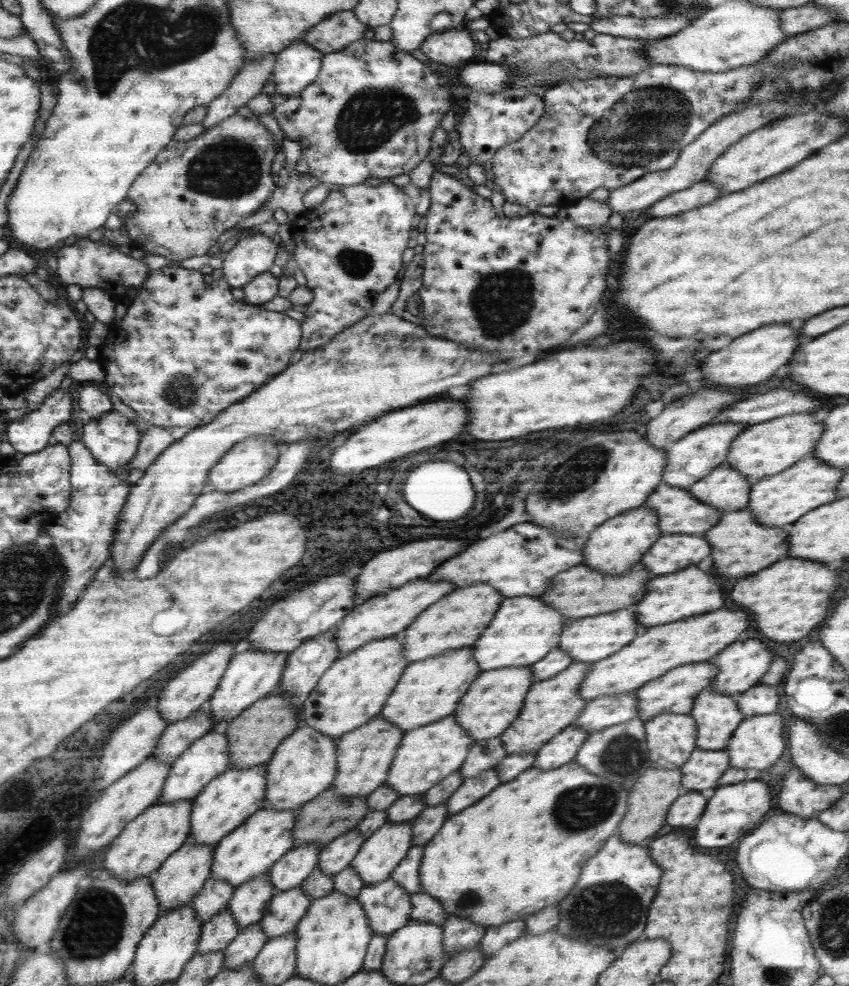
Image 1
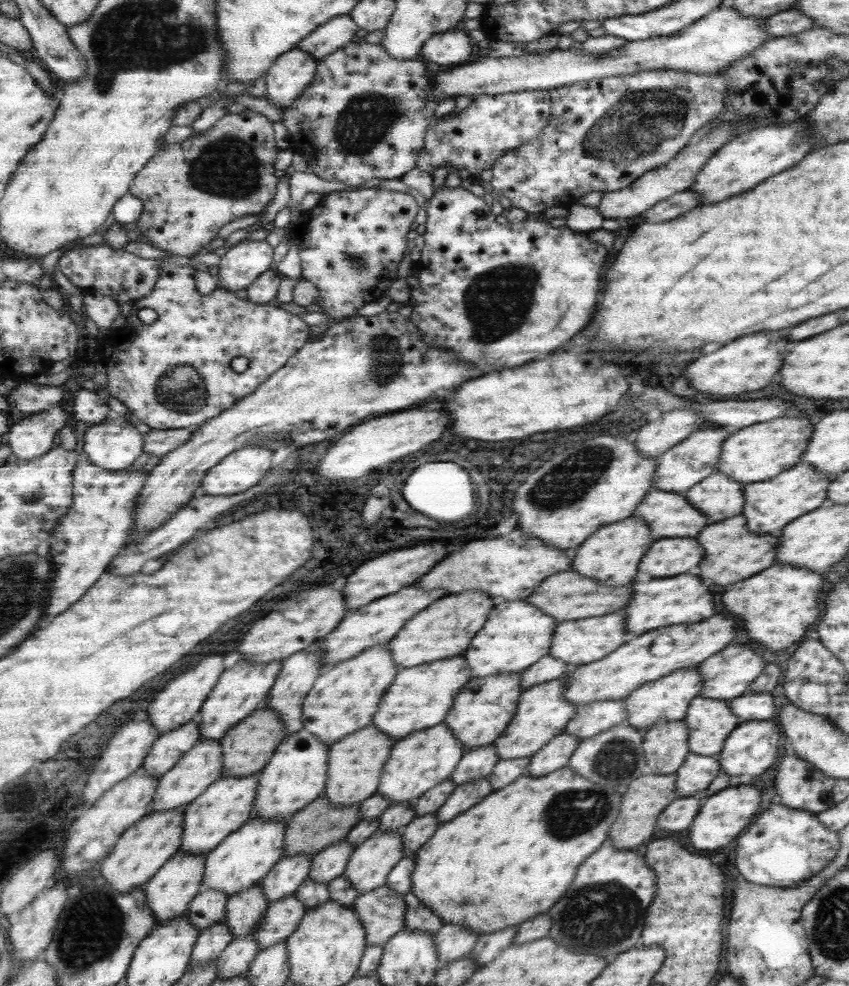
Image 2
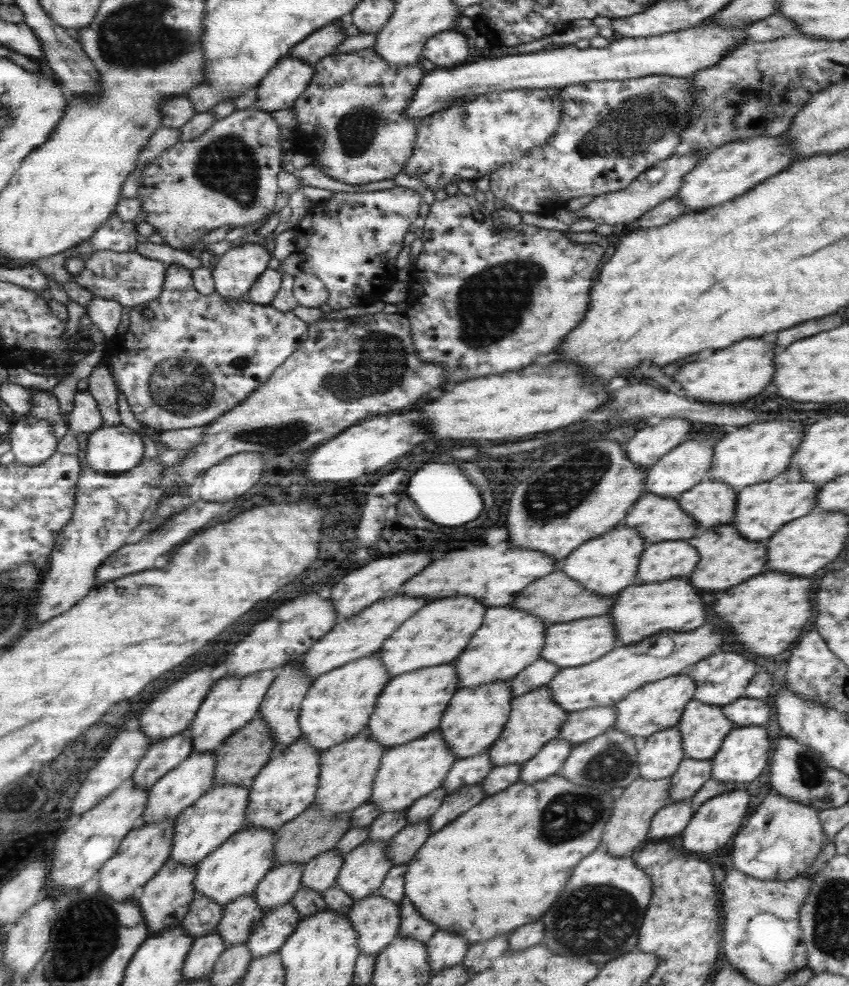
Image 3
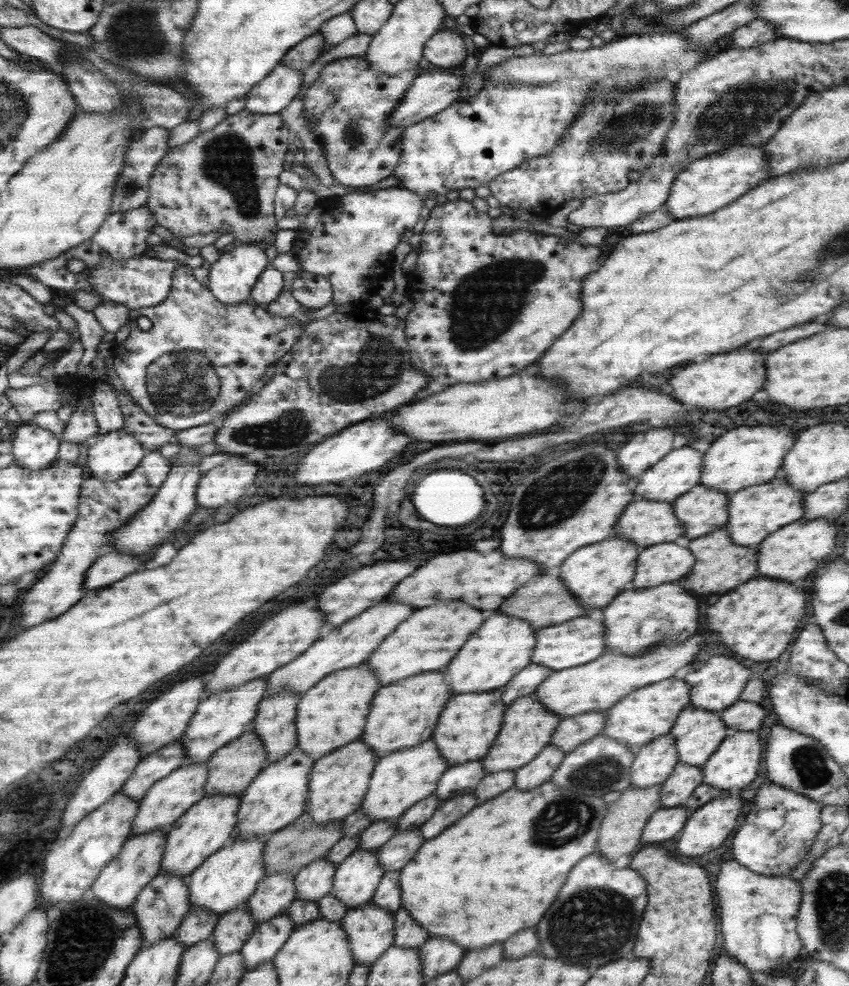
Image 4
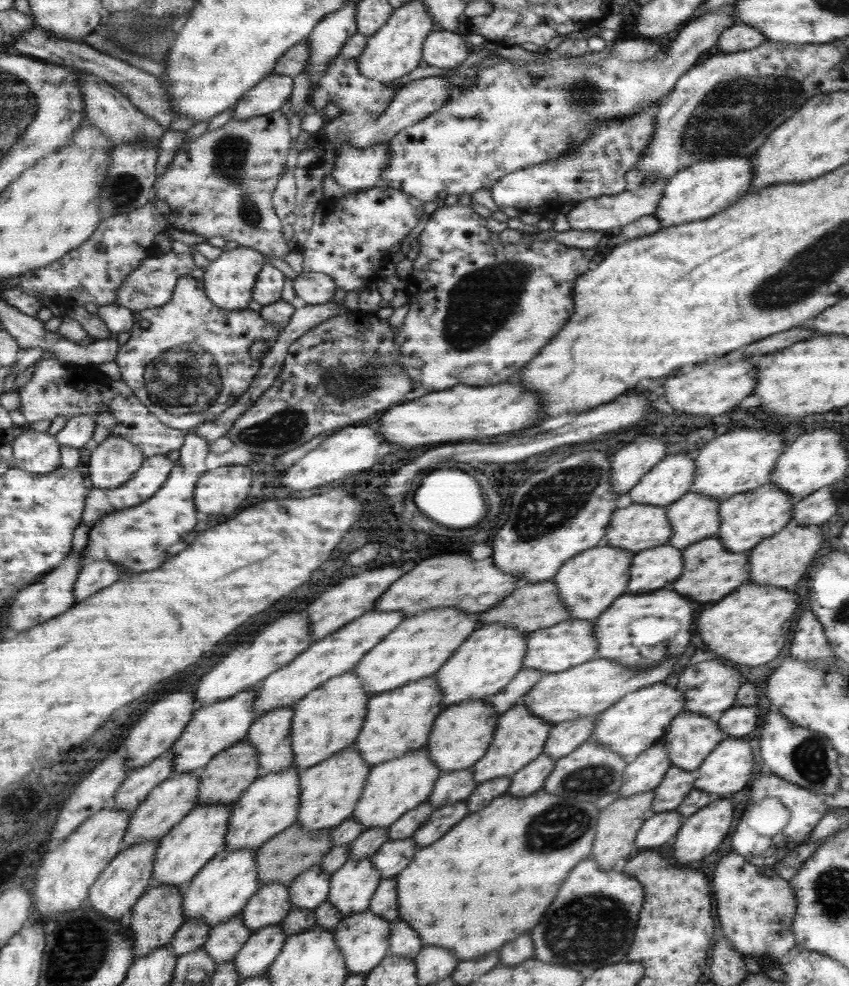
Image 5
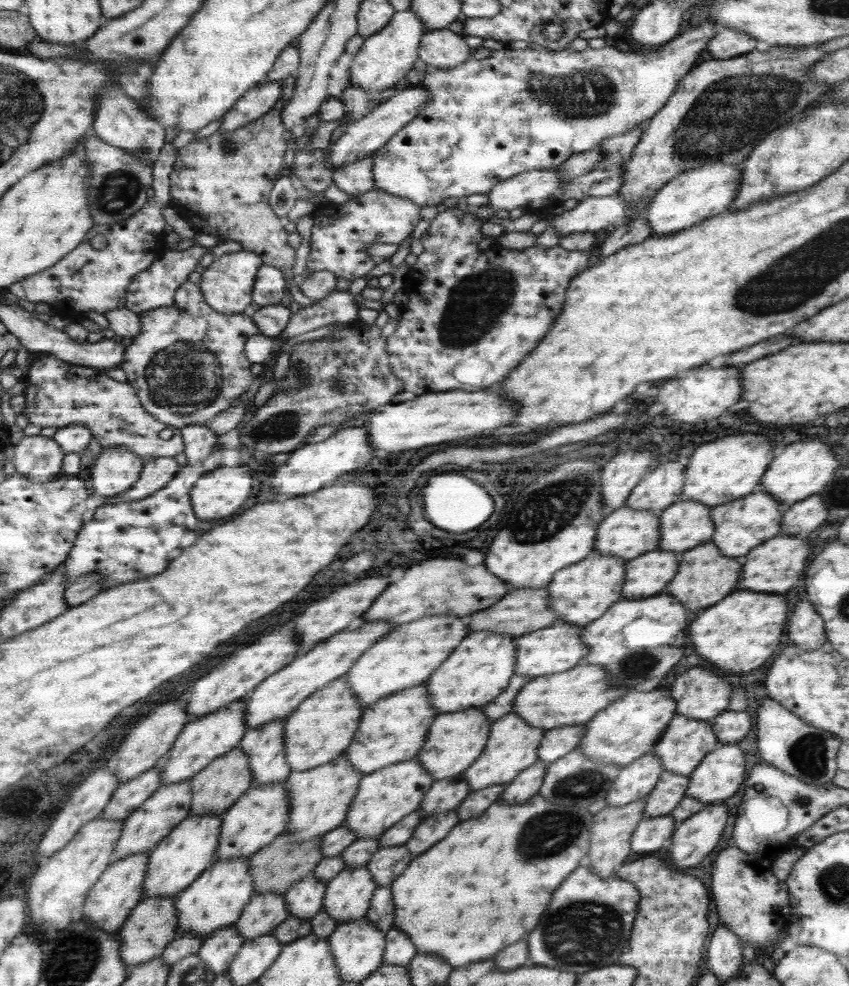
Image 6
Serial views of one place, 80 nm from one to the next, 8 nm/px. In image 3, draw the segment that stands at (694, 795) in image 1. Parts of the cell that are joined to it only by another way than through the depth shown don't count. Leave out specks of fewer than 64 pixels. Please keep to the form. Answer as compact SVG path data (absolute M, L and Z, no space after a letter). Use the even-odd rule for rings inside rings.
M671 801L659 808L652 816L647 833L647 841L679 834L686 827L695 808L689 801Z

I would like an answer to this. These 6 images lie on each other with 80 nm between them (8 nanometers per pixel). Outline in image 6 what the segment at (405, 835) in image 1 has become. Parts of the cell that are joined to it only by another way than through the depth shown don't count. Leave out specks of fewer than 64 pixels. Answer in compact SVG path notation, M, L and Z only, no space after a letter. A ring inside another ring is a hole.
M364 867L343 869L324 886L322 910L335 924L361 920L377 888Z

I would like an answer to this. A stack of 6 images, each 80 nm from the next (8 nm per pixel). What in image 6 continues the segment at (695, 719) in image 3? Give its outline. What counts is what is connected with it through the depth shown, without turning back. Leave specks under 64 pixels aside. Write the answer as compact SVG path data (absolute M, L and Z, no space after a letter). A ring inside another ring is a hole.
M675 714L669 719L665 730L654 744L653 752L658 756L663 771L688 777L701 759L717 745L717 742L716 734L708 721Z

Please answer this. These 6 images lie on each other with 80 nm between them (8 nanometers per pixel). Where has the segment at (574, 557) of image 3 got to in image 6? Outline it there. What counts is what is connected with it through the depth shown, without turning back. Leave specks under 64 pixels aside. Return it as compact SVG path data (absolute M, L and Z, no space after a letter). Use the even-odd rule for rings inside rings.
M595 549L585 555L580 561L560 568L553 573L551 580L547 583L546 589L548 590L548 605L552 608L555 616L558 618L557 623L563 623L567 625L573 625L583 628L588 622L595 620L598 616L601 616L610 604L613 604L616 600L619 600L622 596L622 584L624 581L624 560L611 555L602 555Z

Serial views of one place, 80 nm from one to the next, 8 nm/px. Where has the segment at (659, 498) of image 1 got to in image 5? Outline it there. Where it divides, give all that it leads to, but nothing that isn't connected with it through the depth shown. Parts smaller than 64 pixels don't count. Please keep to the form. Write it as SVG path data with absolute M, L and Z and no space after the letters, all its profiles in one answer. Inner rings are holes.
M623 502L611 513L605 525L603 544L631 554L669 541L664 507Z

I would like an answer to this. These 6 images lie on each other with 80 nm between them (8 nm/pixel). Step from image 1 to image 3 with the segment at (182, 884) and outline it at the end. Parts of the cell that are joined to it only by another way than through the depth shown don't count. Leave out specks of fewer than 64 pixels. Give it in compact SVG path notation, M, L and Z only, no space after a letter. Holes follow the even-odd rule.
M166 862L148 882L133 896L143 915L143 922L149 935L165 932L169 928L178 927L195 898L193 890L194 866L181 866Z

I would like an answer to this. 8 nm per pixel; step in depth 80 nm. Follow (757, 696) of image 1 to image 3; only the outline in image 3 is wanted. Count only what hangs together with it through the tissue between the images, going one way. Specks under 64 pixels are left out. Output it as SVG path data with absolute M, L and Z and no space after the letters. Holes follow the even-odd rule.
M743 696L720 707L723 714L737 727L761 726L767 722L769 716L766 699Z

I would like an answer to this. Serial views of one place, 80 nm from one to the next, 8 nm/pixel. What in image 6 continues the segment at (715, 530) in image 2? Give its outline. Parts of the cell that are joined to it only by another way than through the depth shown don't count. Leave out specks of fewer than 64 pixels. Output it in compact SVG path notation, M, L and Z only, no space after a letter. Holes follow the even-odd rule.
M711 541L680 552L676 559L679 562L677 574L666 584L663 592L677 598L689 612L695 612L697 608L707 608L709 604L719 602L725 594L737 588L742 569L740 560L723 556Z

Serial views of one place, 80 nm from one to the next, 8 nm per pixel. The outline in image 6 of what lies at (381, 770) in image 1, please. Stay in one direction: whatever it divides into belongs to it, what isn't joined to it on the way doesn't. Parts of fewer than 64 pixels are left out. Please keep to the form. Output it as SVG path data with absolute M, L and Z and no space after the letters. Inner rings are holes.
M343 753L328 763L306 771L290 770L285 780L289 807L285 832L289 833L296 843L300 843L339 826L345 819L345 813L357 792L361 777L362 774L352 767Z

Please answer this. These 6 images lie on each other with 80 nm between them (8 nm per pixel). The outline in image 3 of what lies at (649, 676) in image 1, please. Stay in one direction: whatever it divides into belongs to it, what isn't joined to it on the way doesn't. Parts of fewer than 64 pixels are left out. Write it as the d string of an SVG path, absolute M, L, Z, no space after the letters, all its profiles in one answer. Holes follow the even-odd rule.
M703 624L695 628L693 632L659 631L656 635L641 639L638 643L615 646L597 660L592 660L587 664L559 669L553 679L547 683L550 697L555 704L568 713L594 706L613 707L617 701L623 700L629 692L643 684L665 679L666 676L679 675L685 666L695 664L702 658L713 654L721 648L721 644L723 644L723 630L713 624Z

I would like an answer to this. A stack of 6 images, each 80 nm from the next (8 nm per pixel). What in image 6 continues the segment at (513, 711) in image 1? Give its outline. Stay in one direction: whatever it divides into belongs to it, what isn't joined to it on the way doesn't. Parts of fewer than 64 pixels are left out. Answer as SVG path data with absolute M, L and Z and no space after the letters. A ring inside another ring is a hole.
M466 708L457 712L437 713L429 725L424 743L415 758L435 782L459 775L481 754L489 731L490 722L481 709Z

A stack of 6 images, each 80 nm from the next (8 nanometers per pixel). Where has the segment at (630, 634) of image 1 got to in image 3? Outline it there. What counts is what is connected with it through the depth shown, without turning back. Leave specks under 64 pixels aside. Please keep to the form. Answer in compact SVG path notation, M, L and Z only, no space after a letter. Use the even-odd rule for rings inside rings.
M608 614L584 619L570 620L568 623L547 625L544 630L544 643L540 656L560 669L577 667L597 660L616 646L616 634L613 621Z

